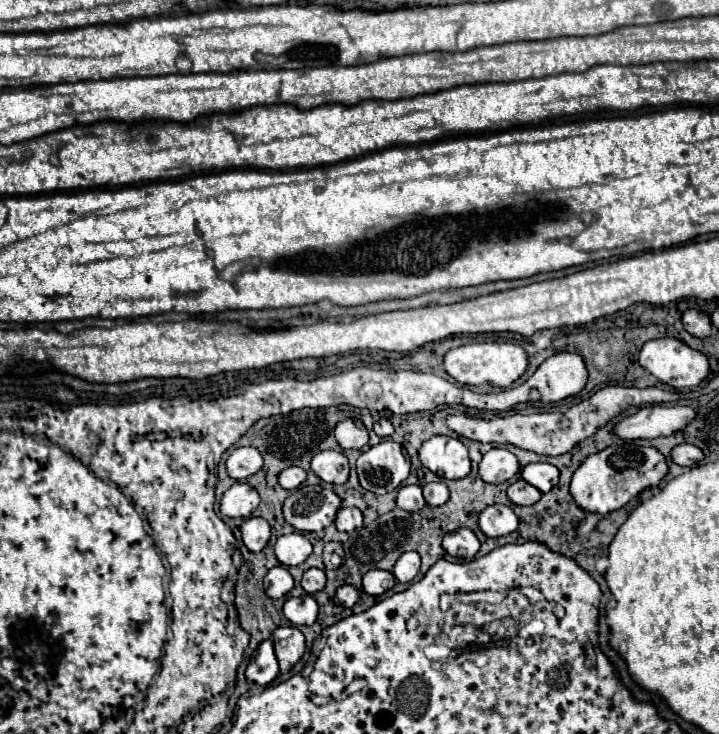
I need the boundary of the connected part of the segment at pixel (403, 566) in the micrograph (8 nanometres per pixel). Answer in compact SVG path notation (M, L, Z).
M407 551L403 553L397 563L395 563L395 569L393 569L393 575L397 581L401 583L409 583L417 573L419 573L419 567L421 567L421 557L419 553L415 551Z

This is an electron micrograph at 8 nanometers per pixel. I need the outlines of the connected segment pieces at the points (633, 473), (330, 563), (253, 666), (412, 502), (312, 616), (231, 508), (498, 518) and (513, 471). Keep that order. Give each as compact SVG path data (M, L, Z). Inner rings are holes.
M625 441L621 445L611 445L587 457L583 465L573 473L571 495L577 501L577 505L583 507L585 511L595 511L605 515L621 509L631 499L635 499L641 491L649 487L657 487L667 473L669 473L669 467L663 453L659 453L659 449Z
M331 541L323 547L323 563L325 569L337 569L343 561L343 547L337 541Z
M265 639L259 645L255 657L249 661L245 677L257 685L269 685L277 675L279 675L279 665L273 651L273 641Z
M405 485L399 489L399 495L397 495L397 507L403 509L403 511L419 511L423 509L425 505L425 499L421 495L421 487L419 485Z
M311 595L289 597L283 605L283 613L293 625L313 625L317 621L317 611L319 605Z
M235 483L235 485L231 485L223 493L221 515L247 519L259 507L259 503L261 503L259 493L255 493L255 489L251 489L251 485L247 485L247 483Z
M489 505L479 515L479 527L487 537L509 535L517 529L519 517L509 505Z
M493 447L487 451L479 463L479 477L485 483L505 483L519 473L517 457L503 447Z

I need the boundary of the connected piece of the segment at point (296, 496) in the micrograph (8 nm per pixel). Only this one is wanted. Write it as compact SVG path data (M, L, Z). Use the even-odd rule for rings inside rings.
M301 485L283 503L285 521L297 531L321 531L329 527L341 499L321 485Z

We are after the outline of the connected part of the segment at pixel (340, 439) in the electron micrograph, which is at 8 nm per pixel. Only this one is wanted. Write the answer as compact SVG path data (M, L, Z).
M343 419L335 427L335 439L341 449L363 449L369 441L369 433L361 421Z

